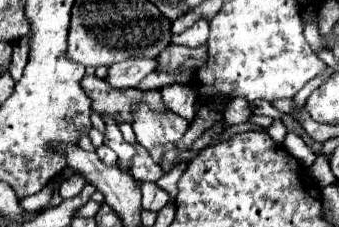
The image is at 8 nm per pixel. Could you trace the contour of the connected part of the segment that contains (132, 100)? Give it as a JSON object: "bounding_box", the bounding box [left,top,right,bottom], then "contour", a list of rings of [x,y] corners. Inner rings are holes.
{"bounding_box":[81,76,169,124],"contour":[[[85,76],[81,82],[85,94],[93,100],[93,110],[99,116],[109,116],[115,122],[129,122],[133,124],[135,110],[141,104],[147,104],[149,110],[161,114],[169,110],[165,102],[161,102],[159,90],[137,90],[137,88],[125,88],[117,90],[109,86],[105,78],[97,76]]]}

